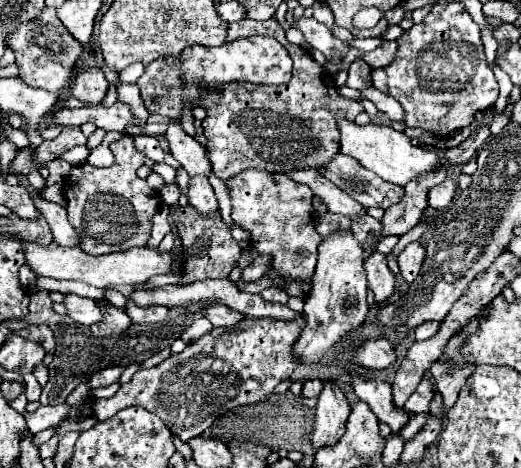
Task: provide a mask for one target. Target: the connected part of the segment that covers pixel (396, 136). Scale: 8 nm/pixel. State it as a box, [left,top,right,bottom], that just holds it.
[338,120,440,186]

